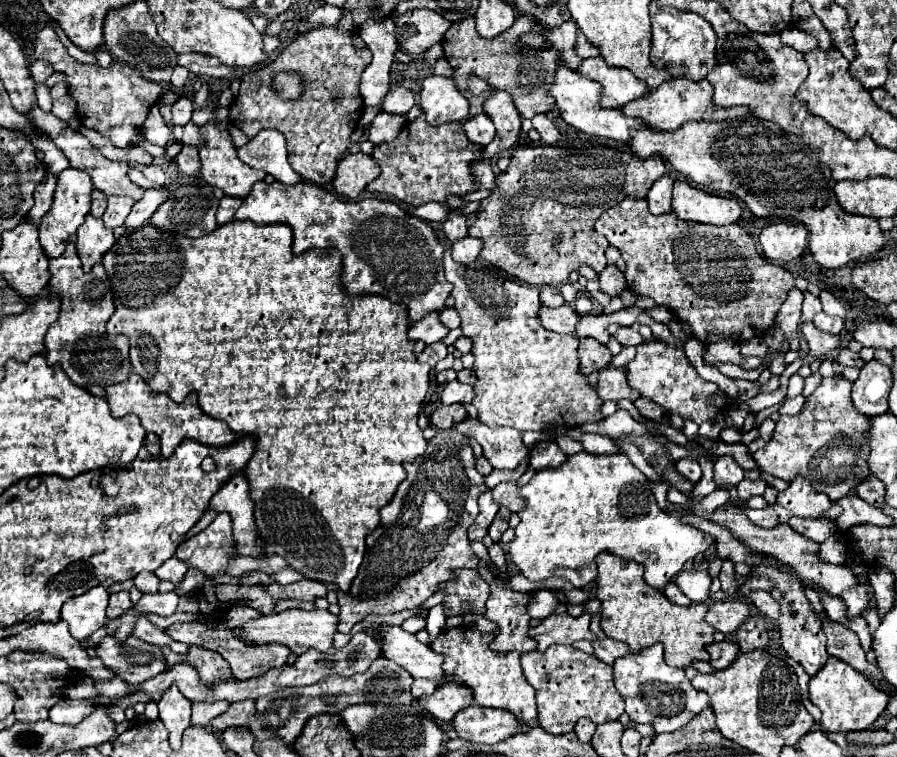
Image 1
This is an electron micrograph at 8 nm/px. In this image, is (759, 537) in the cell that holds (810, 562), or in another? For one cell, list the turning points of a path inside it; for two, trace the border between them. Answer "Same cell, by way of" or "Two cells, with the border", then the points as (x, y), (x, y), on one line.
Same cell, by way of (783, 549)

